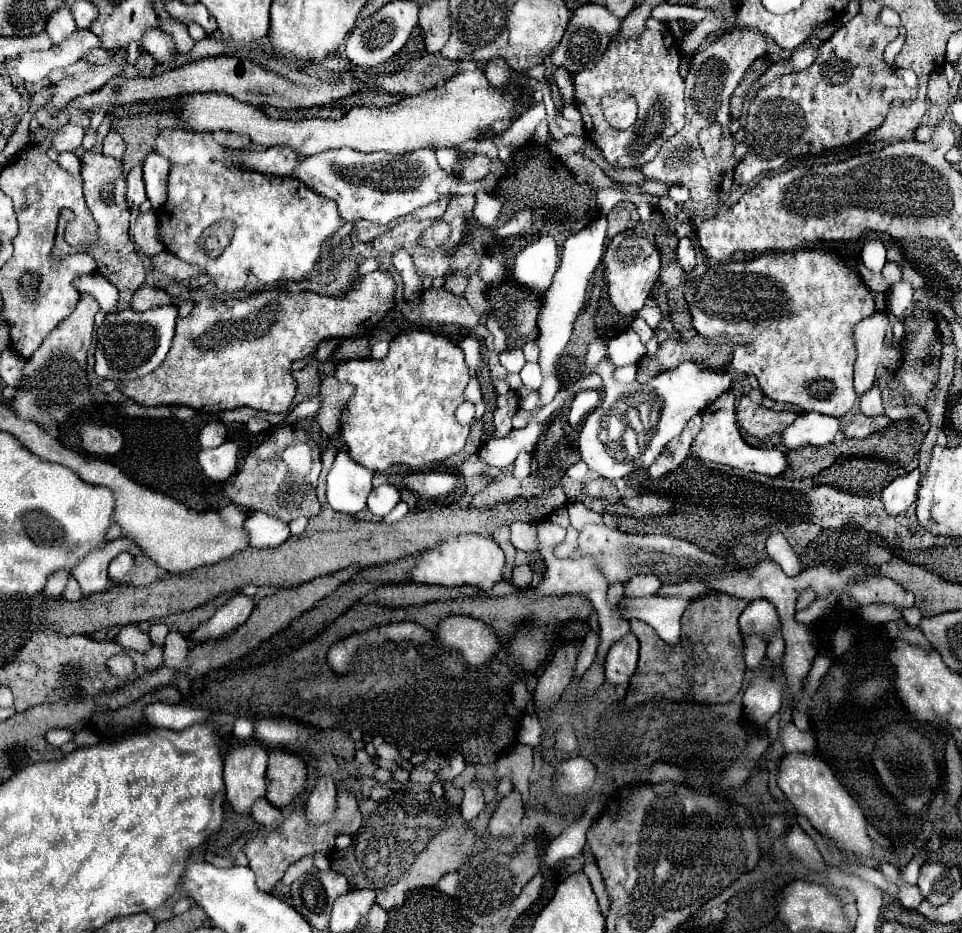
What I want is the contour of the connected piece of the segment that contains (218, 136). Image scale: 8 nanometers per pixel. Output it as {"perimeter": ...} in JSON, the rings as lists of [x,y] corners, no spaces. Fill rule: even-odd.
{"perimeter":[[[213,132],[213,138],[221,146],[231,148],[231,150],[243,150],[243,148],[249,148],[251,146],[249,136],[241,136],[241,134],[235,134],[235,132]]]}

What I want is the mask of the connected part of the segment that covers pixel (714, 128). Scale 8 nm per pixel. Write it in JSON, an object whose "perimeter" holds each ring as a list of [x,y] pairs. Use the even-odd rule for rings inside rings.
{"perimeter":[[[711,124],[709,128],[703,128],[699,132],[699,140],[703,146],[703,152],[707,158],[715,156],[721,150],[721,140],[723,140],[723,128],[719,124]]]}

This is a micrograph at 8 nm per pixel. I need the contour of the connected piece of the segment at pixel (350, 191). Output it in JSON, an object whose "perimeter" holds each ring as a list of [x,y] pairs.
{"perimeter":[[[335,148],[329,152],[303,158],[297,170],[293,172],[293,178],[317,190],[317,194],[335,200],[343,220],[349,222],[371,220],[375,224],[389,224],[399,216],[405,216],[417,210],[419,206],[435,202],[443,196],[475,194],[475,192],[491,194],[499,180],[493,172],[489,172],[477,182],[457,180],[453,174],[447,174],[439,166],[433,148],[405,152],[405,156],[389,156],[387,152],[361,154],[351,148]]]}

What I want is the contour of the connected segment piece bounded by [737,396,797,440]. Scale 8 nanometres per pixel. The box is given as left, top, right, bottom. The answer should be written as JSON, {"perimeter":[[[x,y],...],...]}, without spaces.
{"perimeter":[[[743,396],[737,406],[737,420],[741,428],[759,440],[767,440],[775,434],[781,434],[783,428],[793,424],[795,418],[797,418],[795,412],[775,412],[757,406],[749,400],[749,396]]]}

